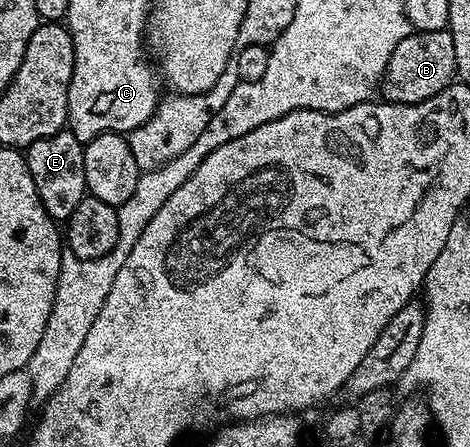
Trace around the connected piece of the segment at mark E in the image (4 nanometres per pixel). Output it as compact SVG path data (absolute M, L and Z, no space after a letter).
M64 130L49 138L41 138L25 149L29 174L33 174L33 186L37 186L40 205L45 206L56 222L68 220L73 210L77 210L77 202L88 195L83 145L84 141L78 140L69 130Z

